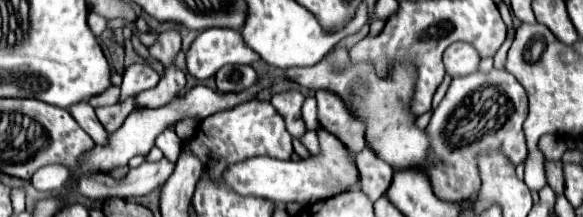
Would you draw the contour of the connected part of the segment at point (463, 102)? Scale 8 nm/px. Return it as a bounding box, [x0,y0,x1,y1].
[426,69,528,201]

